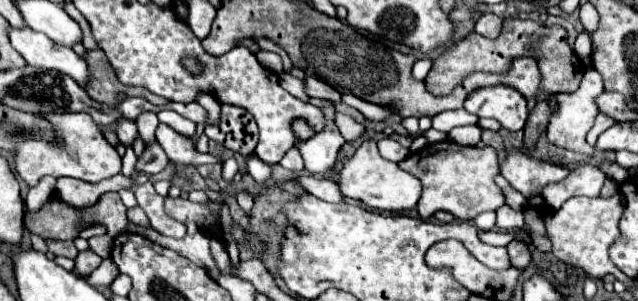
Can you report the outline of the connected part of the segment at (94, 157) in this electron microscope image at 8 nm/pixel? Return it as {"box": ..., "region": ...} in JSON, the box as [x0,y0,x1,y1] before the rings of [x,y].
{"box":[16,113,122,187],"region":[[[42,113],[40,119],[46,119],[52,127],[52,133],[62,139],[64,147],[56,147],[48,141],[22,141],[16,145],[16,171],[26,181],[28,187],[38,185],[44,175],[52,177],[74,177],[90,183],[98,183],[112,175],[118,175],[122,169],[122,157],[116,149],[104,139],[100,127],[92,121],[88,113]]]}

